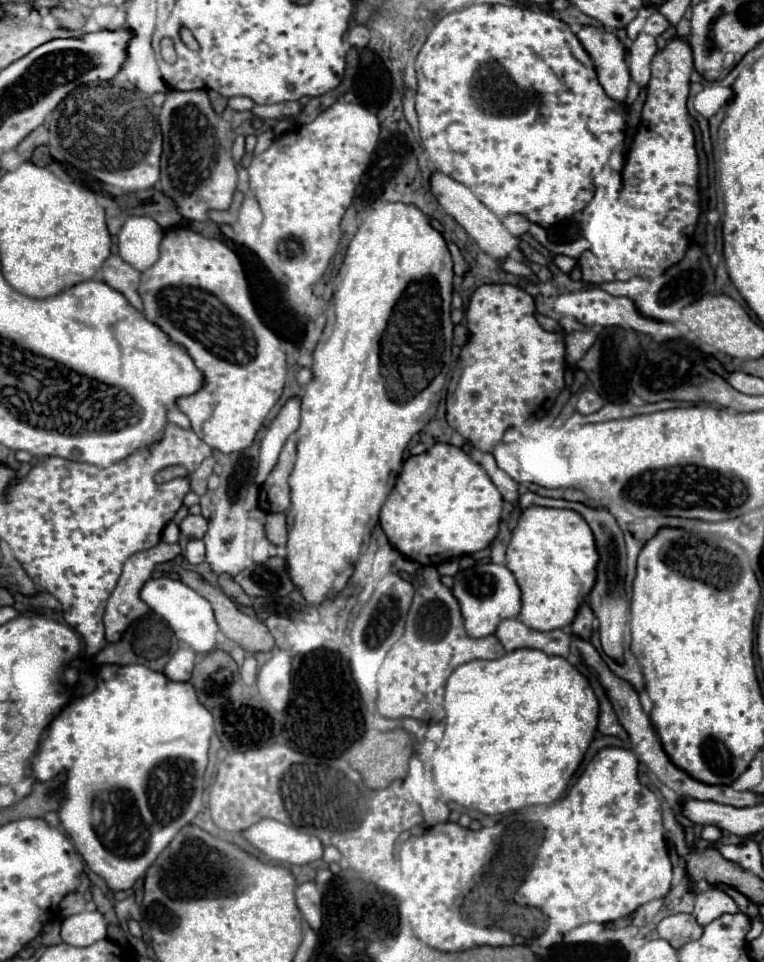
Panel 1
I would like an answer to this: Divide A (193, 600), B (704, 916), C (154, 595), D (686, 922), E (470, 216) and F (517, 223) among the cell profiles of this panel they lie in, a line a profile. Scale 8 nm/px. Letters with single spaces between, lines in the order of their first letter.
A C
B
D
E
F

